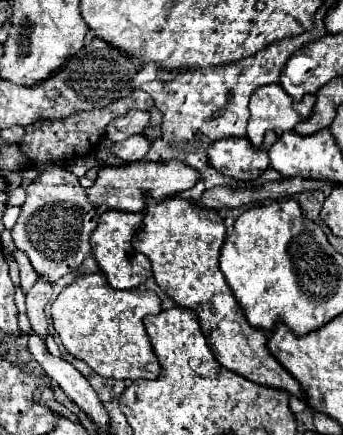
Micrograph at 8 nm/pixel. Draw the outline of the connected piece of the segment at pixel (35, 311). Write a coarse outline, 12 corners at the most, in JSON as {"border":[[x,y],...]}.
{"border":[[43,276],[27,292],[27,316],[33,332],[45,338],[45,306],[53,284]]}

